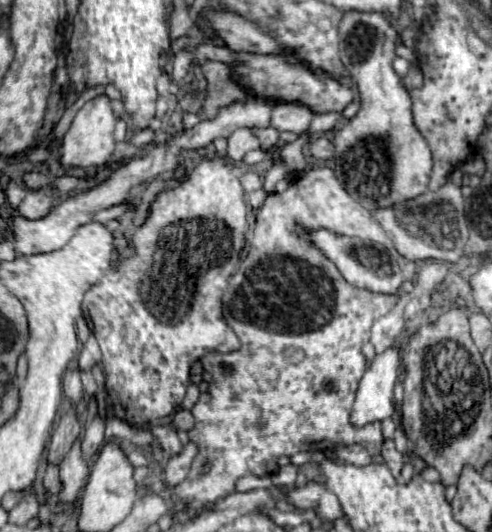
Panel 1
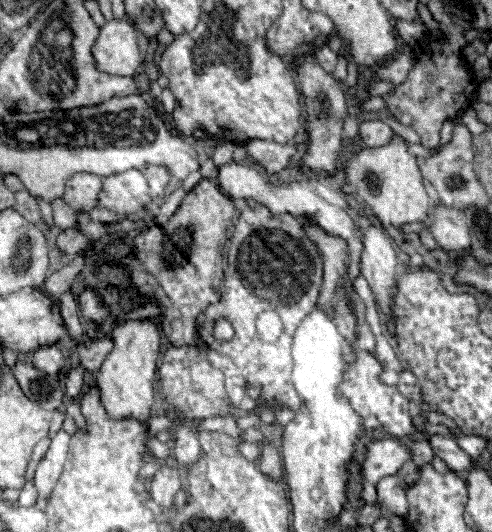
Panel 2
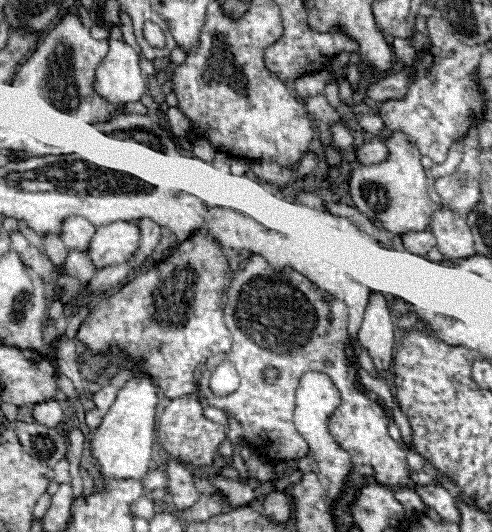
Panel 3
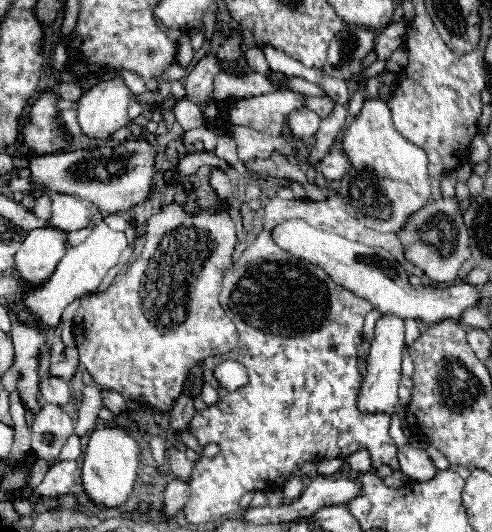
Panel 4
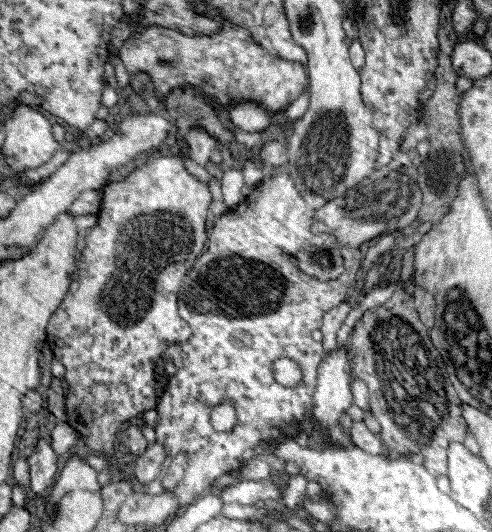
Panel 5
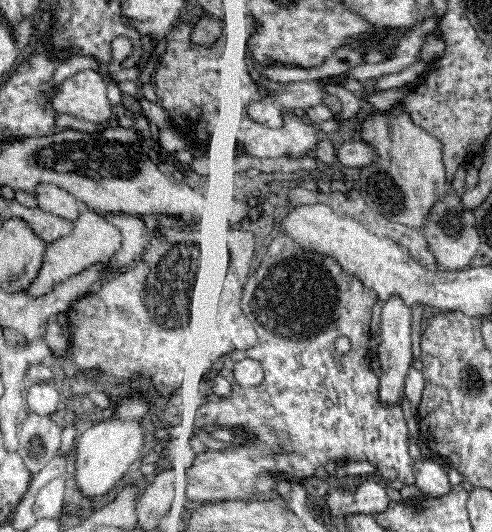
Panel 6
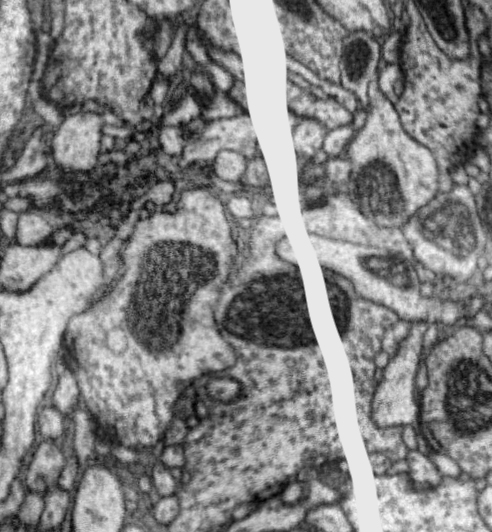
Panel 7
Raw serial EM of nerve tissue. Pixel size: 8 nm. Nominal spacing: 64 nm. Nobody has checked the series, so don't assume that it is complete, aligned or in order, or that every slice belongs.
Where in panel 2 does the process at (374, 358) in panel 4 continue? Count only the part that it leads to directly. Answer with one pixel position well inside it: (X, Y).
(378, 266)

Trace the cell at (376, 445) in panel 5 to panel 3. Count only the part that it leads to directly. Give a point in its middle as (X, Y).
(436, 498)

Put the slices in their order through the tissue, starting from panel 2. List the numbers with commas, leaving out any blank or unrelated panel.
2, 3, 6, 4, 7, 1, 5

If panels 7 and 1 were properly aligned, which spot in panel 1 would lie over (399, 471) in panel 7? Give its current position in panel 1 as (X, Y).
(378, 465)

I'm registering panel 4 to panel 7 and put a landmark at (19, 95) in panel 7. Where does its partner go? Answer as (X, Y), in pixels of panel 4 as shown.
(35, 76)

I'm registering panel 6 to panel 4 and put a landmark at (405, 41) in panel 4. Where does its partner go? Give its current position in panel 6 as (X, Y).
(436, 33)

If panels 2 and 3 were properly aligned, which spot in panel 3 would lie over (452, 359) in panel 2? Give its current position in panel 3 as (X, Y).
(449, 414)

